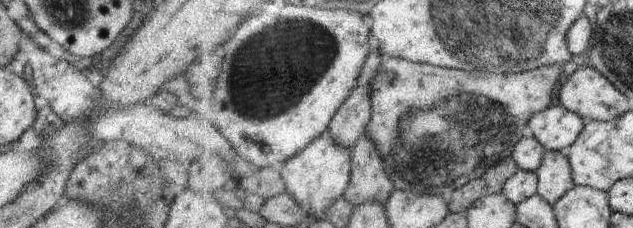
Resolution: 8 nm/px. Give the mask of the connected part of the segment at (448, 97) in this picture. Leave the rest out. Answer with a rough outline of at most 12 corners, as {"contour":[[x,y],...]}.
{"contour":[[384,61],[397,188],[449,195],[514,155],[557,64],[497,75]]}

